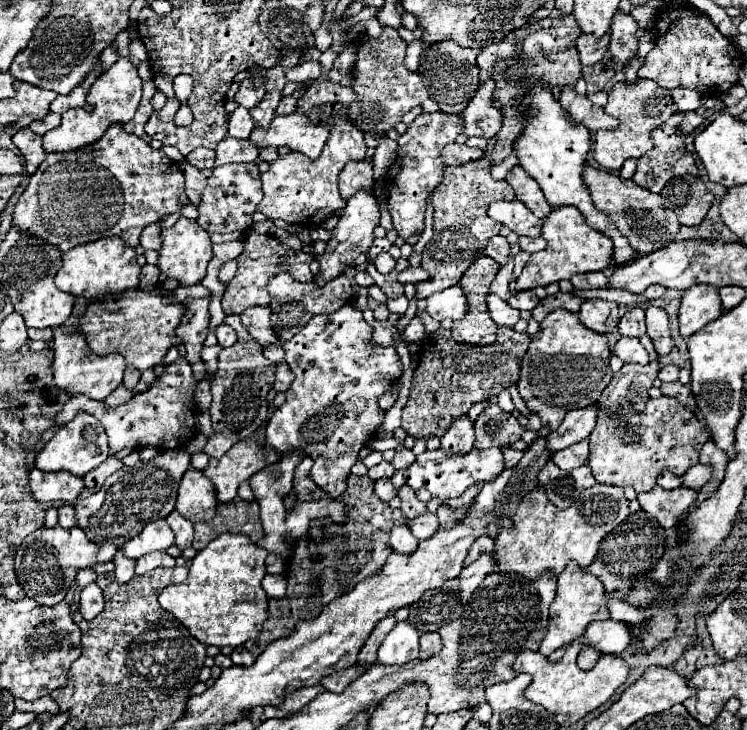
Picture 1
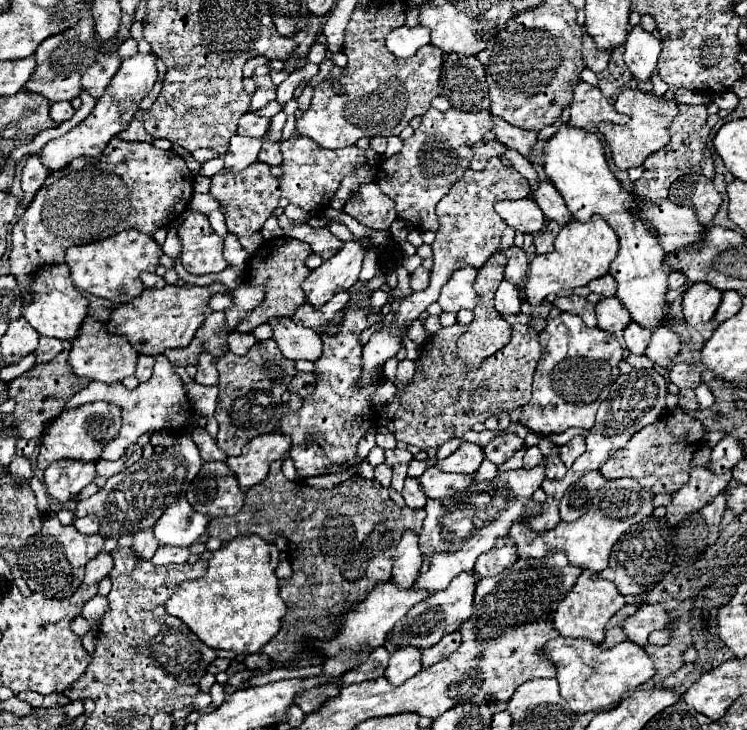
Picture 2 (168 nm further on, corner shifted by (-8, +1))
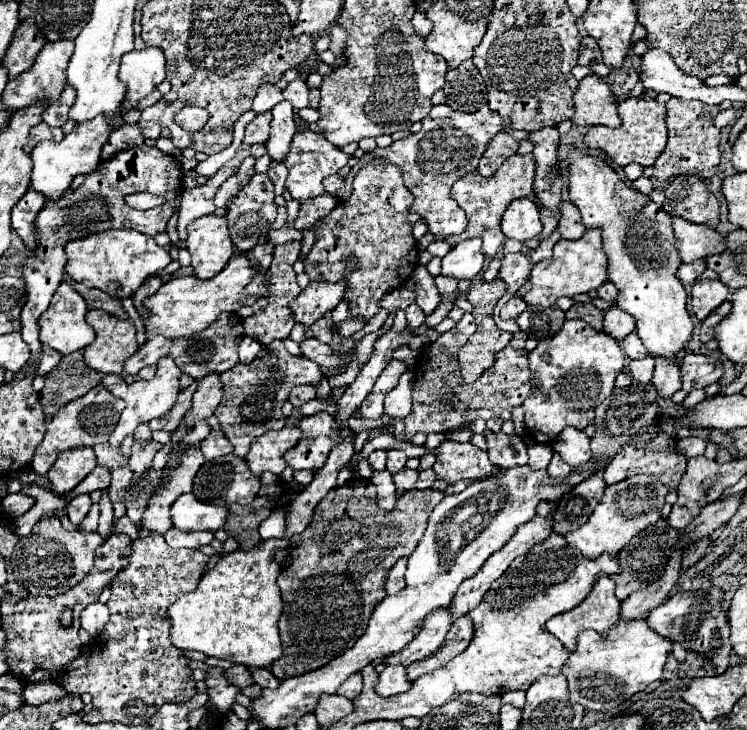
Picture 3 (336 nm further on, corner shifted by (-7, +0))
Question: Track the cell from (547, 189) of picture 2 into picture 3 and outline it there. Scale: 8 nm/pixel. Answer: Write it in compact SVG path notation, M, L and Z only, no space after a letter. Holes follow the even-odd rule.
M561 201L559 205L559 233L563 239L579 239L585 233L585 225L581 223L579 209L569 201Z

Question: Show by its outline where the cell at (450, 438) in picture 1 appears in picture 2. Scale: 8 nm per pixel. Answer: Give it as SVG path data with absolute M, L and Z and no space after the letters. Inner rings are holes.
M464 442L452 456L440 460L436 466L442 472L458 472L458 474L472 474L480 468L484 460L484 452L480 446L476 444L468 444Z

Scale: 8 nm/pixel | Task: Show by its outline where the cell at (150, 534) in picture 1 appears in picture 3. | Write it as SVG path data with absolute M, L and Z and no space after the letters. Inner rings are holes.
M193 493L177 497L171 505L171 519L177 531L217 531L225 525L225 517L225 507L201 503Z

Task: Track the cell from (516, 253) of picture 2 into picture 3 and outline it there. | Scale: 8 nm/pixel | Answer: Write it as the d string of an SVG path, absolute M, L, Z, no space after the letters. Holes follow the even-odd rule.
M527 279L527 281L525 281L525 285L523 285L523 287L521 287L521 289L519 289L511 299L509 299L509 303L501 309L501 317L503 317L503 319L519 317L519 315L527 309L527 303L523 301L523 295L525 295L529 289L531 289L531 281Z

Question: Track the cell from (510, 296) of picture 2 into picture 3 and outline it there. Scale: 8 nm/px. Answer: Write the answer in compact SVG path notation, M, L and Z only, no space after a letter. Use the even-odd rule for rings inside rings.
M509 253L503 257L503 265L499 277L507 283L507 293L515 293L523 281L529 277L533 263L525 253Z

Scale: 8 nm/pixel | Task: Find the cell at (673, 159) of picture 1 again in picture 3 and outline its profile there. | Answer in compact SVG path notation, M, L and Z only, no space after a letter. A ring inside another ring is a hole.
M671 97L667 101L667 129L669 129L667 147L657 157L657 161L651 167L647 167L639 179L635 179L631 183L631 187L641 191L643 195L647 195L657 205L663 205L665 189L667 189L671 177L699 175L705 183L709 183L711 177L717 173L717 165L721 159L721 153L719 153L721 133L713 125L713 117L717 113L719 113L719 107L715 107L715 105L701 105L701 101Z

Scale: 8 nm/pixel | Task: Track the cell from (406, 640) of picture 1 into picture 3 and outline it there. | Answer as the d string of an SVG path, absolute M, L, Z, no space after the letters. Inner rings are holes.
M387 665L385 671L379 675L377 693L381 697L393 697L393 695L405 693L405 691L409 691L407 667L405 665Z

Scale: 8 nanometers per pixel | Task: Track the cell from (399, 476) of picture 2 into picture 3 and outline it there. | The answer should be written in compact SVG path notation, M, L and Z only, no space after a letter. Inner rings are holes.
M391 449L389 455L387 455L387 471L393 473L393 475L399 473L399 471L403 471L405 469L405 461L407 461L407 455L403 451Z

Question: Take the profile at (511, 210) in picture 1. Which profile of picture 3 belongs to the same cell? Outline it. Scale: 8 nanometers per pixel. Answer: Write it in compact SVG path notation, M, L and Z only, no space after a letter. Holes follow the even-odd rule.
M529 197L511 201L505 209L505 215L501 217L501 231L505 237L517 241L527 241L539 235L541 219L537 205Z

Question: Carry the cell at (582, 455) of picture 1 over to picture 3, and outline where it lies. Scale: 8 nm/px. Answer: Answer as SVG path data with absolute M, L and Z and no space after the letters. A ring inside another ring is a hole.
M575 427L563 429L551 447L571 467L577 467L577 465L589 461L589 437Z

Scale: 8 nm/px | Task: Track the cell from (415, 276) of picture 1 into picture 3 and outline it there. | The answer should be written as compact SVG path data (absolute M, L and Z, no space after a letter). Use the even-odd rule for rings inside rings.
M417 265L413 275L411 275L411 279L415 283L413 291L417 295L415 303L423 309L423 313L431 313L439 305L439 301L441 301L441 295L439 295L439 291L435 287L435 281L433 281L431 273L427 271L425 265Z

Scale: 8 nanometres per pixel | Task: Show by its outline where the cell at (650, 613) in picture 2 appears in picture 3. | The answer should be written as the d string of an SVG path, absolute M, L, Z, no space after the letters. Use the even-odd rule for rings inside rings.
M711 589L707 593L677 593L663 601L657 609L651 611L651 615L645 619L647 625L657 631L663 637L671 637L673 641L687 641L687 649L699 651L699 653L711 653L717 649L717 661L713 661L717 673L725 673L729 667L729 655L731 655L731 643L729 643L729 625L727 625L727 605L729 595L725 595L721 589Z

